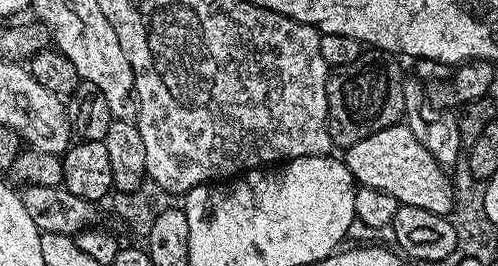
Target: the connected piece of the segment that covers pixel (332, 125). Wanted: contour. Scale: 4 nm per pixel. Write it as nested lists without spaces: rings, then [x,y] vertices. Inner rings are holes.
[[[369,48],[361,53],[359,60],[336,67],[330,73],[325,87],[329,101],[329,135],[334,147],[359,144],[359,140],[375,136],[375,132],[383,132],[383,128],[396,126],[405,118],[404,77],[397,62],[400,61],[394,55]]]

